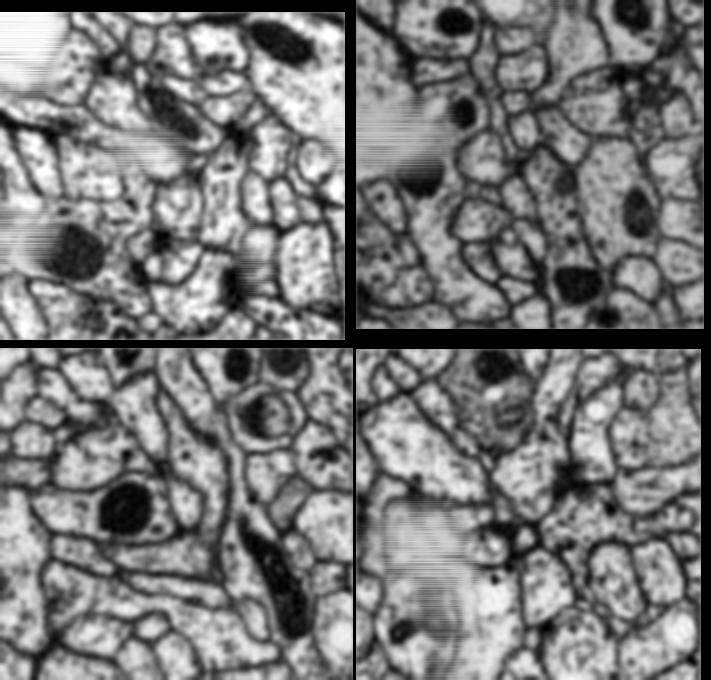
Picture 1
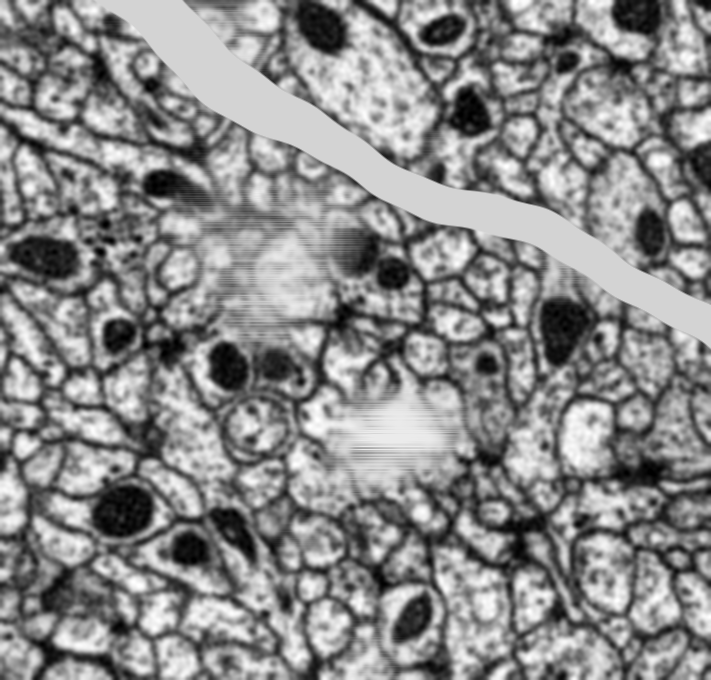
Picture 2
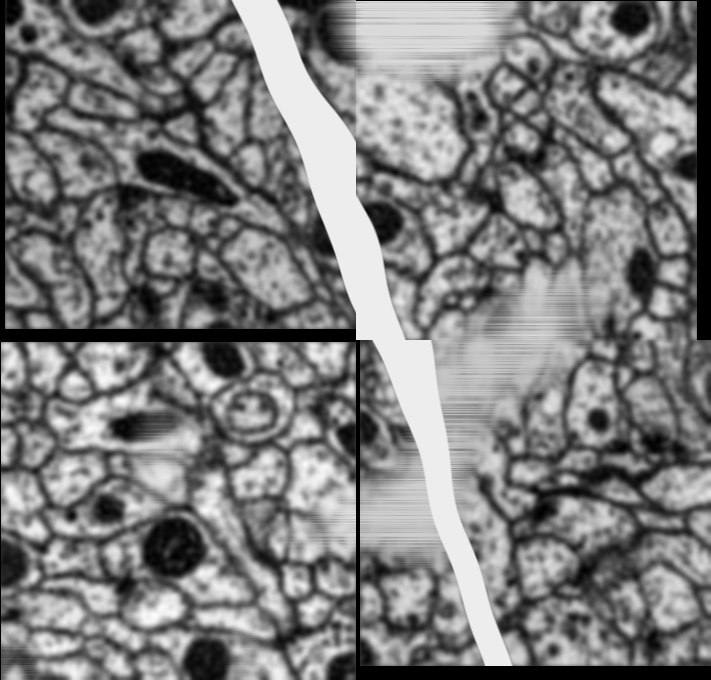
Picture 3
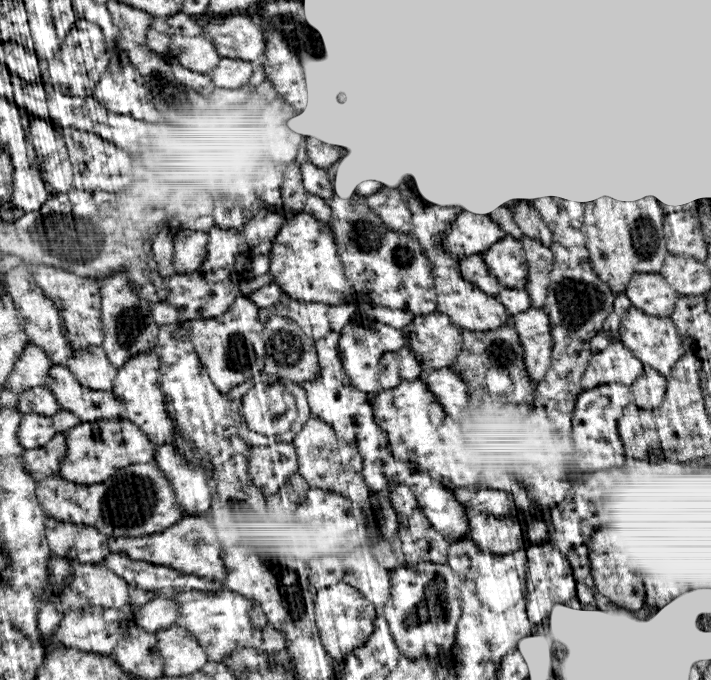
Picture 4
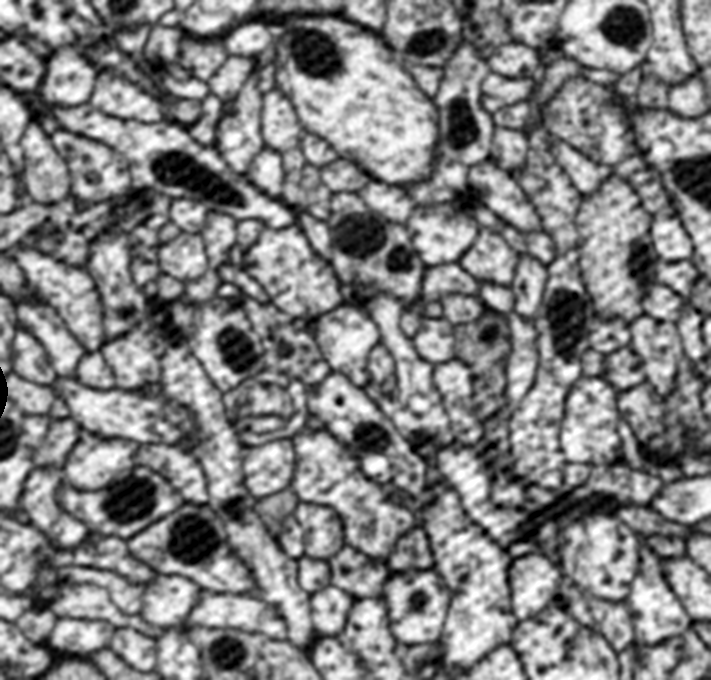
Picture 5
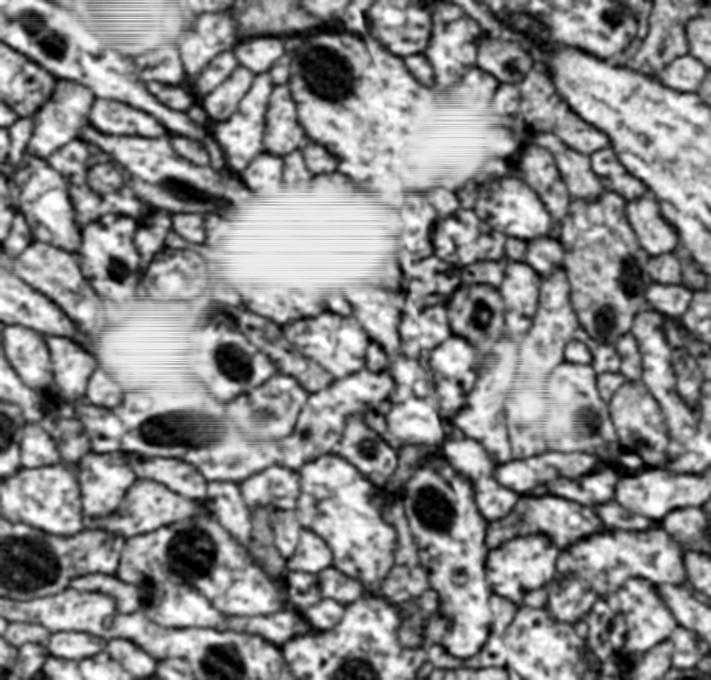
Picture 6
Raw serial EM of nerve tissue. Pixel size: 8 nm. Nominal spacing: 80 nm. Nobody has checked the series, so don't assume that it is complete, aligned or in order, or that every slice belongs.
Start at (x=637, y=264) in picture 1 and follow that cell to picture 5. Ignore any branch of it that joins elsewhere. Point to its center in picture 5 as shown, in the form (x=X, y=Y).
(x=658, y=301)

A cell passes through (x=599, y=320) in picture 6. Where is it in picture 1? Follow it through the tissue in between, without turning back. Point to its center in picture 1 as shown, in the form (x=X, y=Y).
(x=620, y=208)

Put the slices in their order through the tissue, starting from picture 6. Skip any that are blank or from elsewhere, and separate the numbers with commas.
6, 3, 5, 2, 4, 1

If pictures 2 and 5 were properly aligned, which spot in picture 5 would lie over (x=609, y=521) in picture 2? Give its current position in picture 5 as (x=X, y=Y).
(x=616, y=510)

